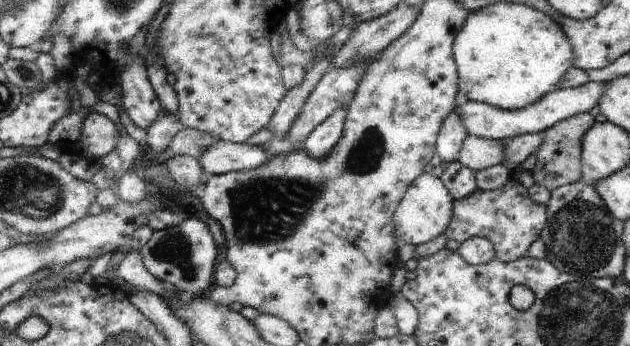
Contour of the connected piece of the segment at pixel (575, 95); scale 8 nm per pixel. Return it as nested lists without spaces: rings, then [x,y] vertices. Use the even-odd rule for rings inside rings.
[[[587,81],[577,87],[553,91],[547,96],[543,96],[541,100],[533,102],[527,108],[509,110],[493,106],[493,104],[465,99],[459,104],[457,112],[461,114],[461,120],[463,120],[468,134],[479,136],[479,138],[501,141],[505,138],[515,138],[515,136],[527,133],[540,133],[547,130],[547,128],[551,128],[551,126],[555,126],[561,120],[567,120],[567,118],[575,116],[575,114],[588,113],[593,106],[597,106],[597,100],[599,100],[601,94],[603,94],[603,81]]]

